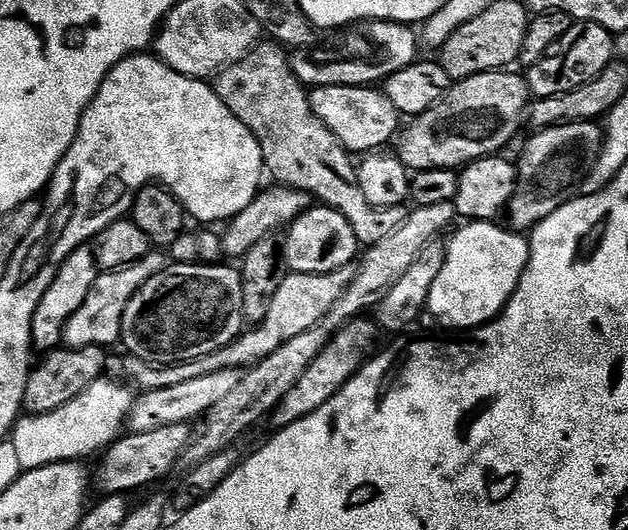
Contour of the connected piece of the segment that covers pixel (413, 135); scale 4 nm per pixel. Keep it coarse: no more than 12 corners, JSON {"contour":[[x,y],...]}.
{"contour":[[510,69],[457,80],[396,139],[411,172],[513,141],[532,99]]}

